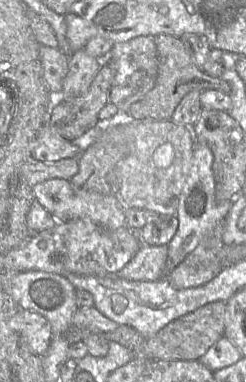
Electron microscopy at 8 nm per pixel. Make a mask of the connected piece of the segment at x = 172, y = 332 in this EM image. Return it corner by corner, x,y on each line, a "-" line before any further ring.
225,301
207,303
187,313
163,327
151,337
145,337
132,326
119,325
104,316
95,307
78,308
72,318
73,325
104,334
108,341
116,341
136,355
143,355
149,360
199,360
225,332

